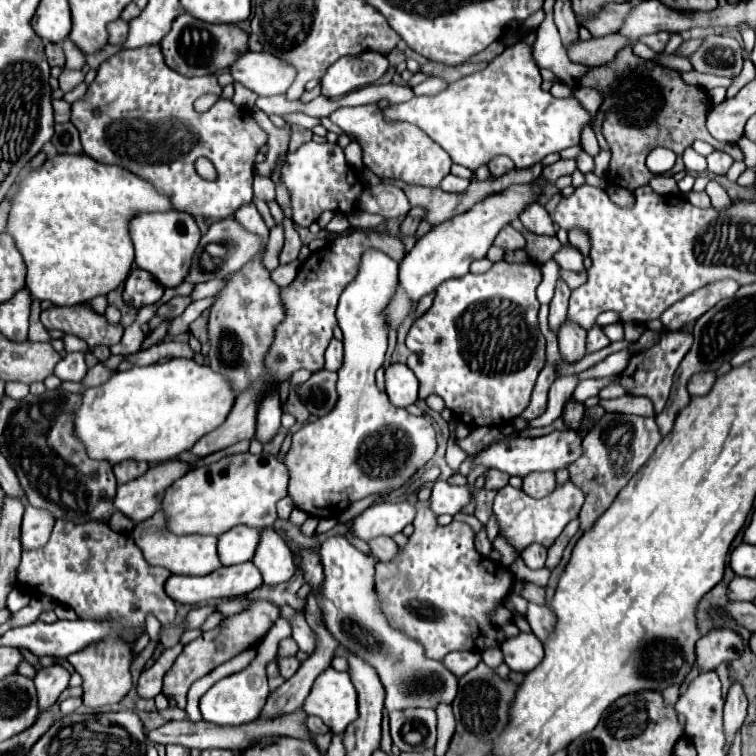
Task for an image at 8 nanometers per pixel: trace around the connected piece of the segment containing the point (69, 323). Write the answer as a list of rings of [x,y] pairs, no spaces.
[[[88,303],[72,305],[72,307],[52,307],[42,311],[40,321],[46,329],[58,329],[62,333],[78,335],[88,343],[88,347],[96,345],[114,345],[122,339],[124,327],[120,323],[110,323],[104,315],[96,313]]]

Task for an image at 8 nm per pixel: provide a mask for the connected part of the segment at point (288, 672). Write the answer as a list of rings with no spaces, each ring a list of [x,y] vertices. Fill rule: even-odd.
[[[276,657],[276,661],[280,665],[280,675],[284,679],[290,679],[298,671],[298,667],[300,667],[300,661],[296,657]]]

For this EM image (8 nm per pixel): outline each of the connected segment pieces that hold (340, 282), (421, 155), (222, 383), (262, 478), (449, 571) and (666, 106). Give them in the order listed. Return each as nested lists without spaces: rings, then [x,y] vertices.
[[[350,233],[340,235],[334,241],[330,241],[320,251],[314,251],[298,269],[296,279],[282,289],[282,301],[286,305],[286,319],[276,327],[276,339],[270,347],[270,353],[266,355],[266,367],[268,377],[272,381],[284,381],[298,369],[310,369],[320,371],[324,365],[324,351],[332,339],[332,327],[336,325],[336,303],[340,293],[344,291],[346,283],[356,277],[360,255],[364,249],[376,247],[380,251],[388,251],[388,255],[396,261],[404,257],[402,241],[388,235],[376,235],[376,233]]]
[[[360,105],[360,107],[342,107],[328,117],[346,133],[354,133],[364,151],[364,165],[384,179],[402,179],[410,185],[440,187],[440,181],[450,173],[448,153],[434,143],[424,131],[408,123],[386,123],[382,109],[378,105]]]
[[[170,359],[148,367],[132,367],[128,371],[114,373],[106,383],[86,389],[82,393],[82,405],[74,417],[74,435],[96,461],[108,461],[112,465],[126,459],[164,463],[182,451],[188,451],[202,435],[220,427],[232,405],[234,393],[220,373],[194,363],[192,359]]]
[[[238,453],[238,455],[228,455],[222,457],[216,463],[196,467],[188,471],[184,477],[174,481],[162,499],[160,511],[166,517],[166,527],[172,533],[210,533],[216,531],[216,537],[226,533],[228,529],[236,525],[248,525],[256,529],[266,529],[272,527],[276,517],[276,503],[286,495],[288,489],[288,467],[280,463],[274,455],[270,453]]]
[[[418,501],[416,507],[416,529],[410,535],[408,543],[400,547],[398,555],[392,561],[376,563],[376,595],[388,623],[392,623],[392,627],[396,627],[398,631],[404,631],[404,635],[410,635],[410,639],[416,639],[424,647],[424,655],[436,661],[444,659],[444,655],[448,655],[450,651],[484,651],[488,647],[500,645],[504,637],[490,623],[488,615],[498,605],[502,605],[506,593],[514,583],[514,575],[504,565],[500,571],[500,563],[478,555],[478,551],[474,549],[474,531],[470,529],[470,525],[456,521],[442,527],[438,525],[436,515],[430,511],[428,501]]]
[[[626,45],[624,49],[618,51],[618,55],[606,63],[606,65],[600,65],[600,67],[590,67],[586,75],[582,75],[580,87],[592,87],[596,91],[602,93],[602,105],[600,105],[600,111],[604,113],[604,123],[602,123],[602,133],[610,145],[610,151],[612,151],[612,159],[610,159],[610,169],[608,169],[608,183],[612,185],[618,185],[618,187],[624,187],[624,189],[630,189],[634,191],[636,187],[642,187],[646,185],[654,173],[648,171],[646,167],[646,157],[648,153],[654,149],[654,147],[666,147],[666,149],[672,149],[676,153],[676,165],[672,167],[672,171],[668,171],[666,175],[672,177],[674,173],[678,171],[684,171],[684,161],[682,161],[682,153],[686,147],[690,147],[696,139],[702,139],[706,143],[710,143],[714,149],[718,151],[724,151],[728,153],[734,161],[740,161],[742,159],[742,151],[738,149],[738,145],[734,143],[720,143],[716,141],[708,129],[706,129],[706,113],[710,109],[710,99],[708,95],[704,93],[702,87],[698,85],[688,85],[684,79],[682,79],[682,73],[676,71],[676,69],[668,69],[668,67],[662,67],[656,59],[642,59],[642,57],[636,57],[634,51],[632,51],[632,45]]]

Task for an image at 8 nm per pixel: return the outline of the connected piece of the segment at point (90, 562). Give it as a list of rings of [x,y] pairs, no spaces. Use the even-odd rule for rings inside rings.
[[[58,519],[52,529],[50,541],[42,549],[22,551],[20,565],[16,567],[16,579],[22,587],[36,591],[40,595],[54,597],[54,601],[72,607],[80,619],[116,619],[124,633],[144,625],[148,613],[154,613],[162,625],[174,621],[176,605],[164,591],[164,583],[170,575],[172,573],[164,567],[148,565],[142,551],[136,547],[134,539],[130,535],[112,531],[104,521],[72,523]]]

